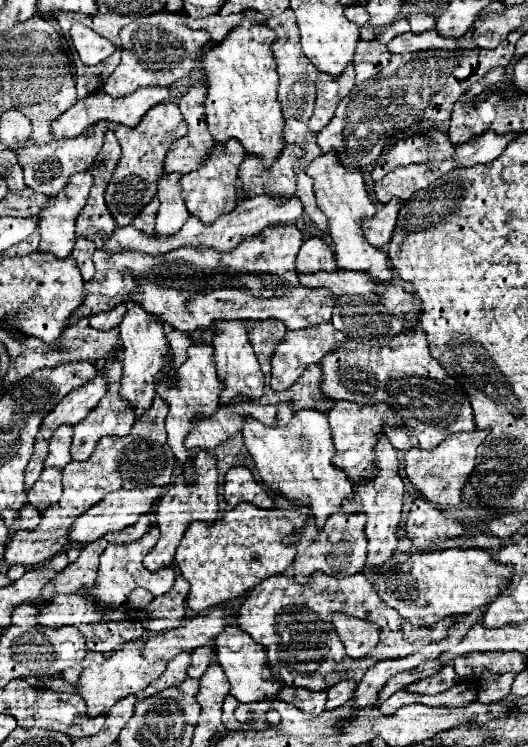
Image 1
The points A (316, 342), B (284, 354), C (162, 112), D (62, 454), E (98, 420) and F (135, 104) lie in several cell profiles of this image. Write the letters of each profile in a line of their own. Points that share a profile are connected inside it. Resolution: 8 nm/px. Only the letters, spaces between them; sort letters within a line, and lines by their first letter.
A B
C
D
E
F

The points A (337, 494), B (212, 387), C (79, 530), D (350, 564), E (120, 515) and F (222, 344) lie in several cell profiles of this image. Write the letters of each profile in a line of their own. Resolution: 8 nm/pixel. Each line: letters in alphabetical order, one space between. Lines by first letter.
A
B
C E
D
F

